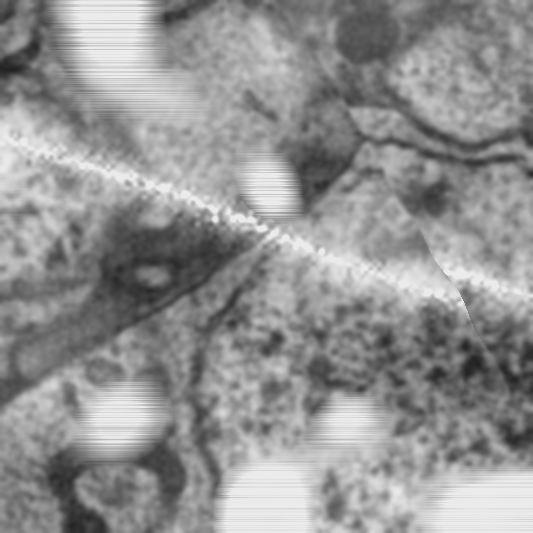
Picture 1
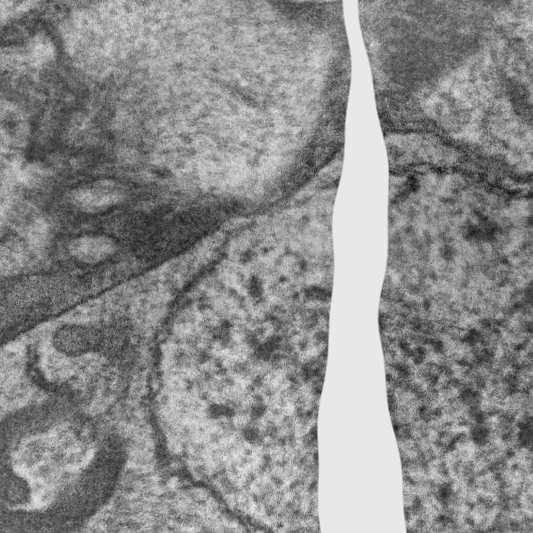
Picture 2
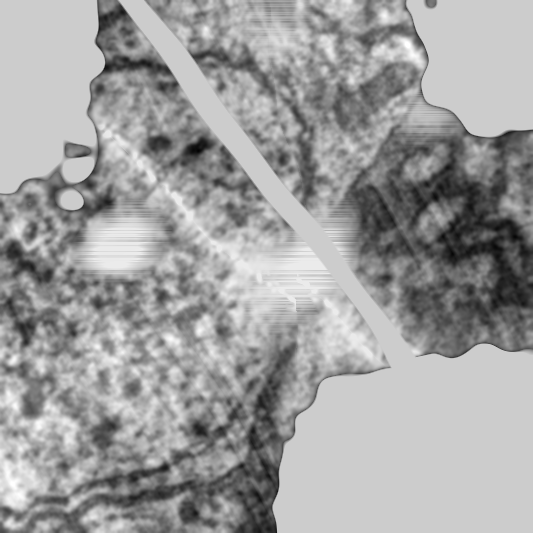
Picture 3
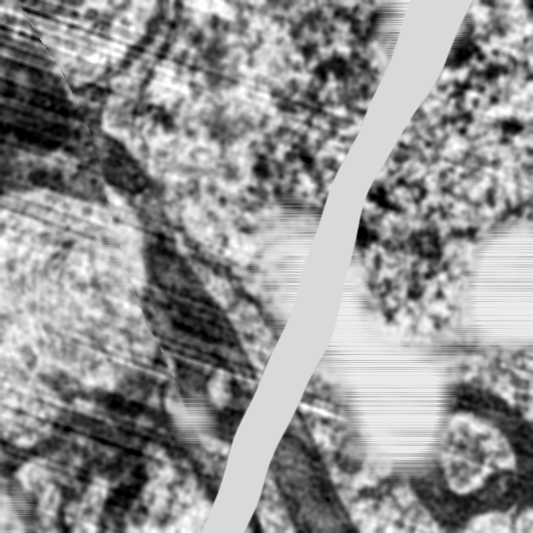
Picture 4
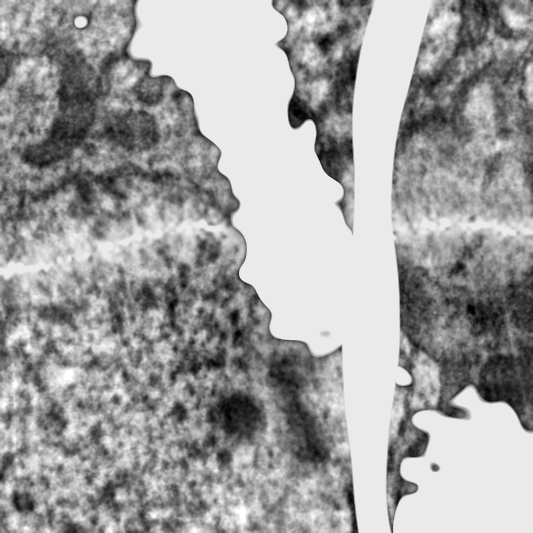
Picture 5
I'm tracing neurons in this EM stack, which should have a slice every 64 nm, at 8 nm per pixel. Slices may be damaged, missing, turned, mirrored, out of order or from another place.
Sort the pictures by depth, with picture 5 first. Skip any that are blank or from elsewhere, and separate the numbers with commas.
5, 1, 4, 2, 3

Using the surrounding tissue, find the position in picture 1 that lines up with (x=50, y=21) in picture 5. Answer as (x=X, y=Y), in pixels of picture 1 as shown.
(x=40, y=475)

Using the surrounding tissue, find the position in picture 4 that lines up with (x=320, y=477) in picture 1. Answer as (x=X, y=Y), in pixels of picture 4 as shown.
(x=465, y=244)

